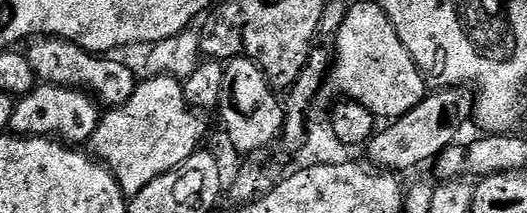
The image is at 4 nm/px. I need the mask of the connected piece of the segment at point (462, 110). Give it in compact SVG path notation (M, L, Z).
M460 85L457 88L435 89L425 95L424 101L412 111L408 111L404 116L389 123L386 129L377 131L366 146L368 151L368 161L375 169L381 171L391 171L396 174L404 174L404 171L416 168L428 160L435 161L445 149L449 148L459 139L459 132L468 119L475 113L475 93L471 87Z

